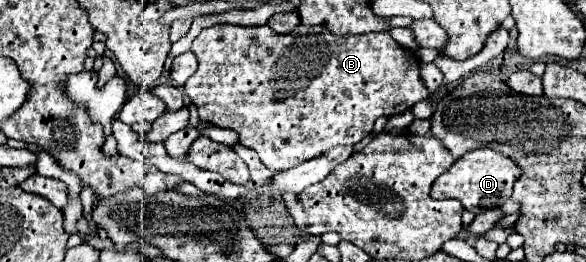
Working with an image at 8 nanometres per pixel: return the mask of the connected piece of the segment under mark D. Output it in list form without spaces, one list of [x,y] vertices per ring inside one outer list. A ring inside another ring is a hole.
[[[474,149],[460,157],[446,173],[442,173],[430,191],[432,199],[458,199],[464,209],[472,213],[482,213],[494,207],[500,207],[510,195],[512,195],[512,185],[520,177],[520,167],[504,157],[502,153],[496,153],[492,149]]]

